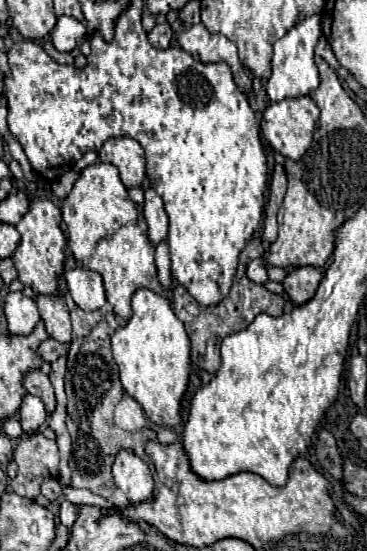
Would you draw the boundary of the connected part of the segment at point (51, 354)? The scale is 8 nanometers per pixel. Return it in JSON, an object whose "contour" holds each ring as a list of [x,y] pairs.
{"contour":[[[46,339],[44,343],[40,343],[38,347],[38,355],[42,357],[42,361],[48,361],[48,363],[54,363],[60,355],[66,353],[66,345],[58,343],[56,339]]]}

